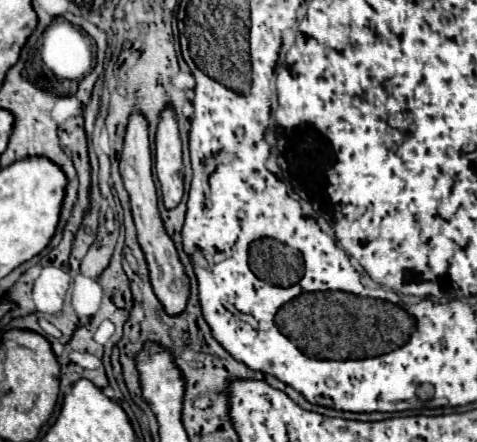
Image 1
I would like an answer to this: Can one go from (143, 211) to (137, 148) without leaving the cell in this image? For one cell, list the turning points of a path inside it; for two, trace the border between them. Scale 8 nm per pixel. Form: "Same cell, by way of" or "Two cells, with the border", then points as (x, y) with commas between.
Same cell, by way of (143, 179)

